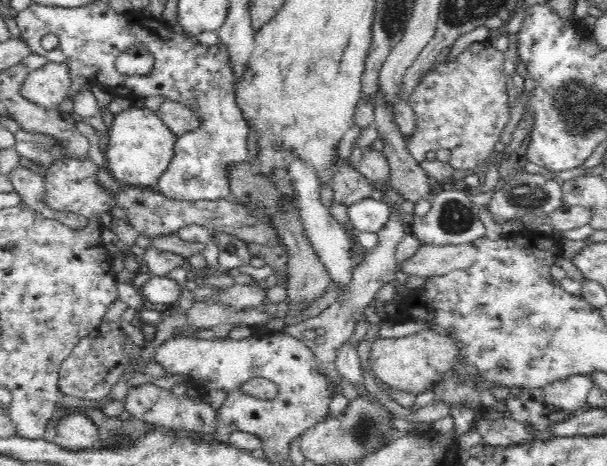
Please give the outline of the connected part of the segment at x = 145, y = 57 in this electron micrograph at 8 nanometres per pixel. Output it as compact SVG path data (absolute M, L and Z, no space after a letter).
M133 43L116 56L115 68L127 77L151 76L155 70L155 55L145 45Z

